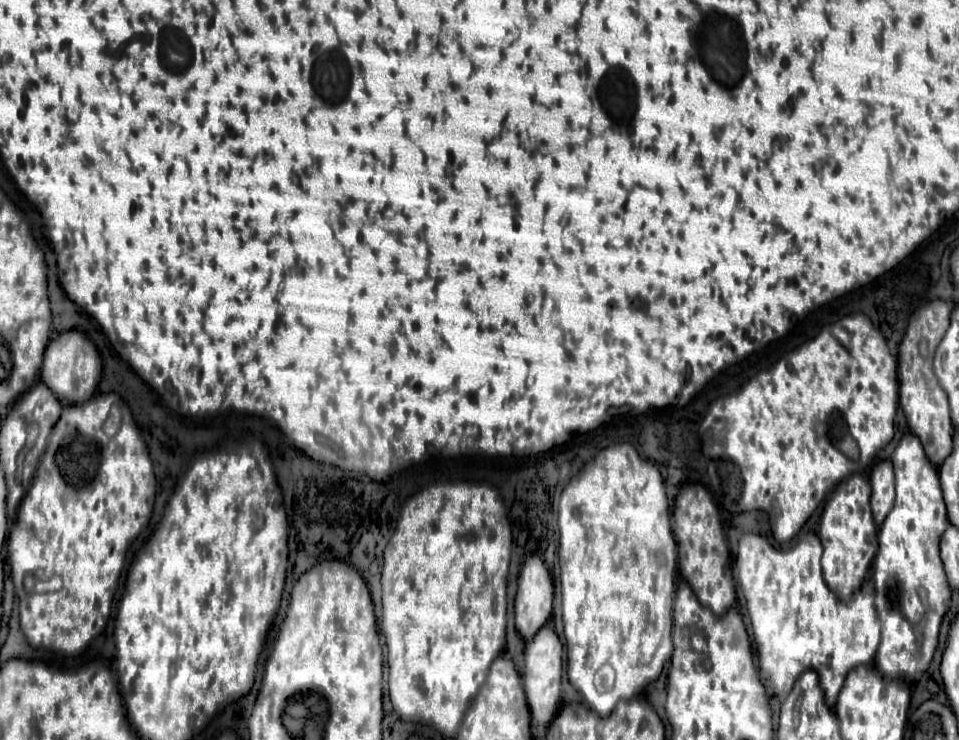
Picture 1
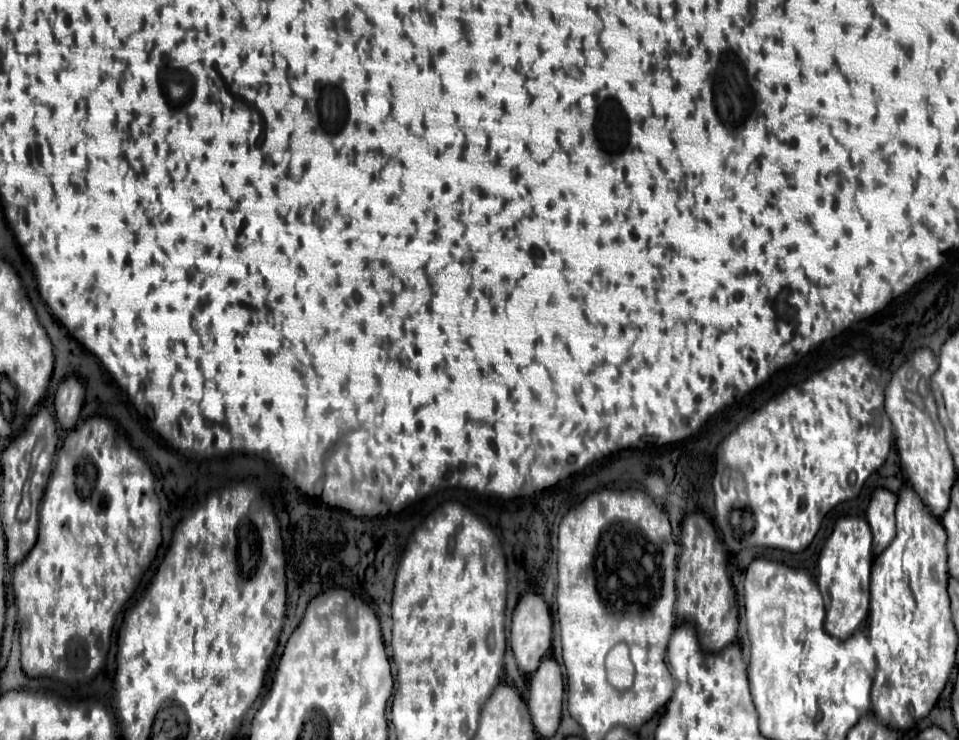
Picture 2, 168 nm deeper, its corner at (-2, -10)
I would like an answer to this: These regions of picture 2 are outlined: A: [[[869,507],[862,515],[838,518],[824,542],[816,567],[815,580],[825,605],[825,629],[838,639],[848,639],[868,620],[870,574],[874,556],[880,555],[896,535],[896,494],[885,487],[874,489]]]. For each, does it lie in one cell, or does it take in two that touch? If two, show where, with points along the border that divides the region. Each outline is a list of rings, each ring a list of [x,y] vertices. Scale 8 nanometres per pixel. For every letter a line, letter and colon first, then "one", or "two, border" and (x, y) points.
A: two, border (865, 515), (866, 522), (872, 532), (871, 545), (874, 555)

